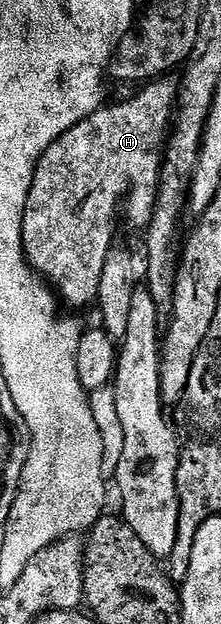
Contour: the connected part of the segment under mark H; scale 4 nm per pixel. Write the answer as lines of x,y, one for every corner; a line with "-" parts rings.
159,78
139,88
142,89
131,100
122,100
119,104
107,103
84,118
84,122
72,126
72,130
48,146
34,171
22,223
22,251
26,254
26,263
56,289
63,305
86,308
97,301
100,274
104,274
104,262
108,262
110,249
116,244
114,227
118,224
118,207
129,192
127,218
142,230
153,216
166,142
178,107
179,85
175,81
173,84
170,78

